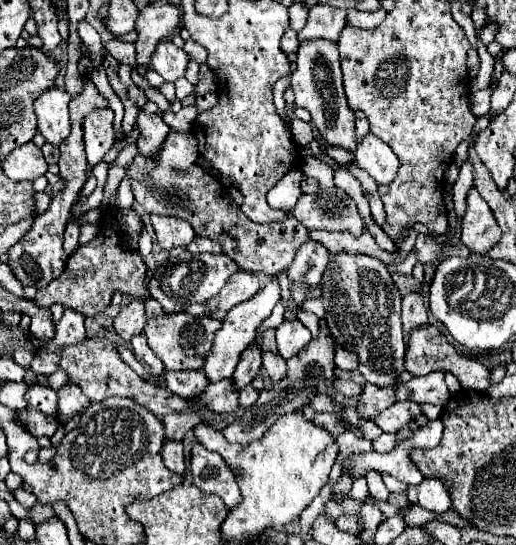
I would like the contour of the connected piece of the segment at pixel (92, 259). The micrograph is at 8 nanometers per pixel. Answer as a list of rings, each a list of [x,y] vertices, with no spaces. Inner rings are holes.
[[[106,212],[100,222],[98,236],[90,244],[78,246],[78,250],[68,258],[64,274],[60,278],[56,278],[54,282],[50,282],[46,288],[38,290],[34,296],[34,302],[40,306],[46,306],[46,308],[56,302],[56,304],[62,304],[64,308],[76,310],[84,316],[94,316],[110,304],[110,298],[116,290],[126,292],[130,296],[138,296],[142,300],[148,298],[146,266],[142,262],[142,256],[122,248],[122,232],[118,230],[118,226],[112,224],[110,212]]]

